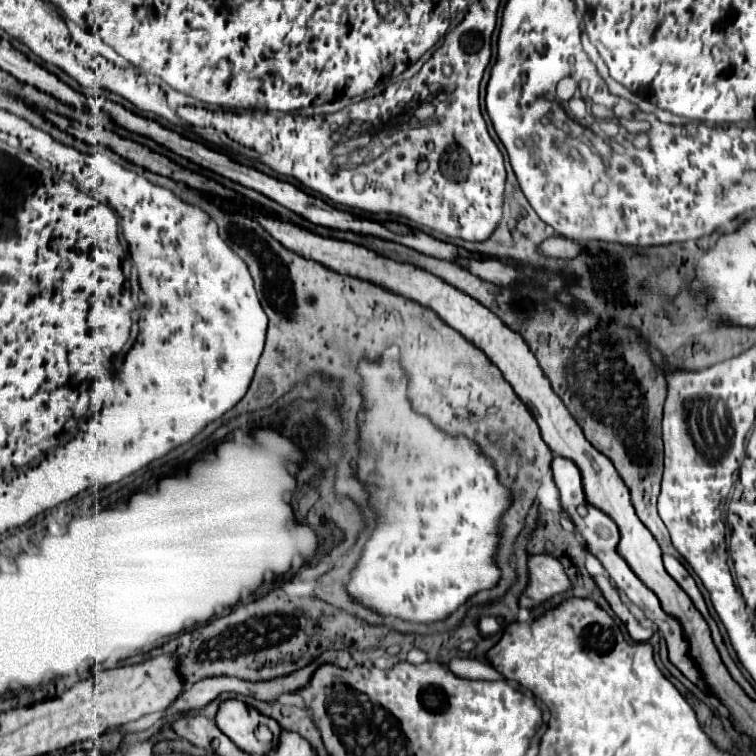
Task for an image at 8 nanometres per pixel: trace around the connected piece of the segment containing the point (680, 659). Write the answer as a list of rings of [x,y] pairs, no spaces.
[[[555,457],[553,459],[553,477],[555,477],[555,485],[561,493],[561,503],[563,503],[563,509],[569,513],[569,517],[573,519],[575,527],[577,527],[577,533],[583,537],[583,541],[587,543],[587,549],[603,563],[603,567],[607,569],[609,577],[615,581],[615,585],[625,591],[625,595],[629,597],[631,603],[635,603],[647,619],[651,619],[663,633],[665,641],[667,641],[667,649],[669,649],[669,661],[691,681],[695,683],[705,695],[711,695],[709,689],[705,689],[705,683],[701,681],[701,675],[697,675],[697,669],[693,669],[693,661],[689,661],[689,657],[685,657],[685,635],[681,631],[681,623],[677,619],[673,619],[669,613],[665,613],[661,609],[661,603],[657,599],[657,595],[641,581],[637,579],[637,575],[633,573],[633,569],[627,565],[627,561],[617,553],[617,543],[619,543],[619,529],[615,525],[615,521],[605,515],[603,511],[595,509],[591,503],[587,503],[585,499],[585,491],[583,491],[583,481],[581,481],[581,473],[577,469],[577,465],[569,459],[563,459],[563,457]]]

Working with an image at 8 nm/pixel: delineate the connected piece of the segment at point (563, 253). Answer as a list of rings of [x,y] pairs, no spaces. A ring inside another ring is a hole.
[[[551,237],[541,245],[543,253],[549,257],[573,257],[579,251],[579,245],[575,241],[569,241],[565,237]]]

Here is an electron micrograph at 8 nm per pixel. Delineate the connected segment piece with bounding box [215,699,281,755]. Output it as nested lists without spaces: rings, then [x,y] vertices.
[[[233,699],[221,703],[215,723],[247,755],[265,755],[273,749],[255,739],[255,729],[261,723],[265,723],[271,729],[275,739],[279,739],[279,735],[281,735],[277,721],[273,721],[271,717],[257,713],[253,707],[241,703],[241,701],[233,701]]]

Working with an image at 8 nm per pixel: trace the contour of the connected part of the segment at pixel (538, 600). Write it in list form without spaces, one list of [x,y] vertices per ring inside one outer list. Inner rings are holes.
[[[529,555],[529,573],[529,585],[519,599],[519,605],[525,609],[535,609],[551,597],[571,589],[571,581],[563,565],[551,555]]]

